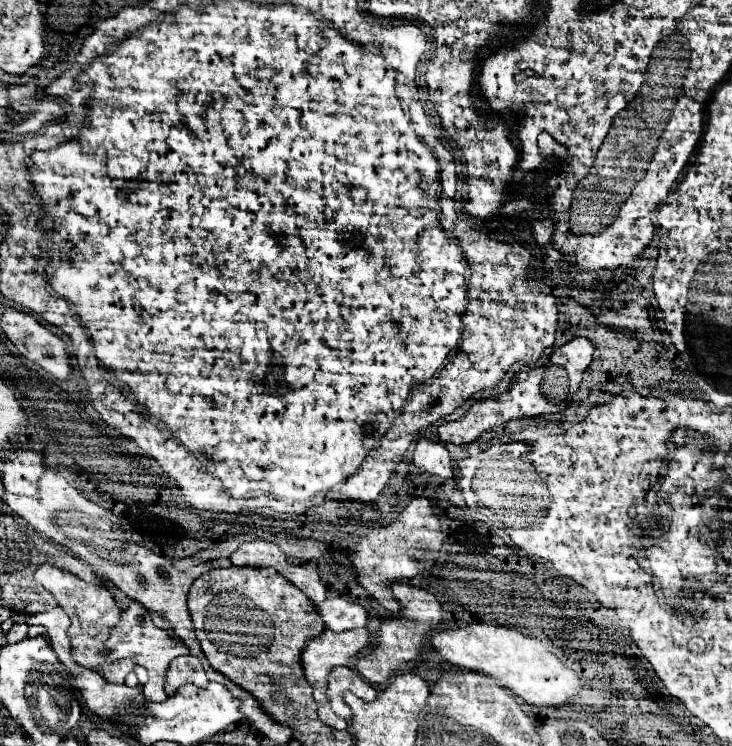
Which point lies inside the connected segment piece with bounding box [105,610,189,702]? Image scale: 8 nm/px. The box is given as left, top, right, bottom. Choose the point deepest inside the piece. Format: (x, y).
(139, 639)

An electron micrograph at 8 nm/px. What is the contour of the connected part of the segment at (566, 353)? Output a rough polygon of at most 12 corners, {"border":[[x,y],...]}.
{"border":[[573,338],[547,362],[563,366],[571,394],[579,388],[595,346]]}

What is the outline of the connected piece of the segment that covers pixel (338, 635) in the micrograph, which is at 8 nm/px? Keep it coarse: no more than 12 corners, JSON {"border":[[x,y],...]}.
{"border":[[325,630],[301,666],[319,706],[319,720],[347,730],[327,700],[335,666],[353,666],[369,650],[369,630]]}

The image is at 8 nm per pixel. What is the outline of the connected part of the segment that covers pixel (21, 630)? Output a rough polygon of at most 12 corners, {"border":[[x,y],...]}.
{"border":[[13,624],[7,632],[9,642],[27,638],[27,624]]}

